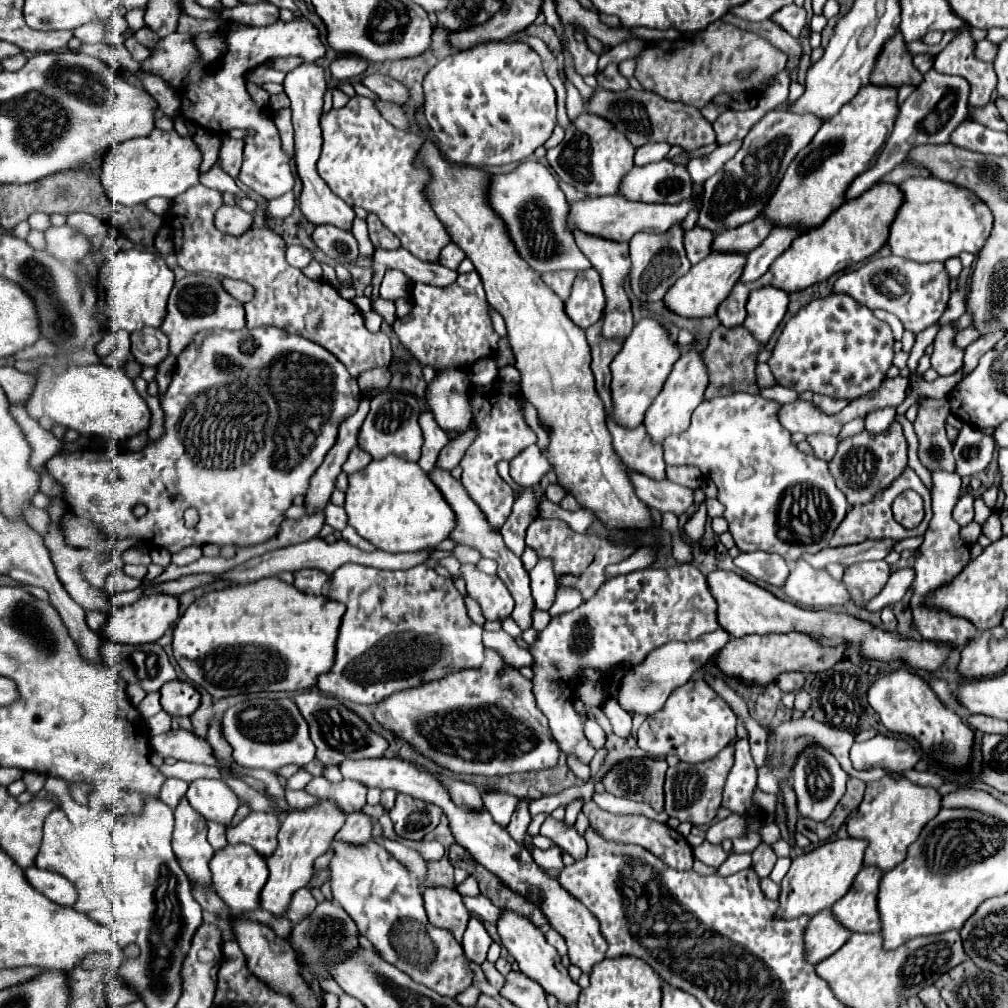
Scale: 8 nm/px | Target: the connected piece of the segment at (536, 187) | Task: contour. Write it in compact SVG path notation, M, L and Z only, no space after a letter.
M523 160L513 172L491 176L487 186L487 204L503 220L517 254L539 274L559 270L587 270L591 262L579 250L567 222L569 204L561 192L551 168L539 160Z

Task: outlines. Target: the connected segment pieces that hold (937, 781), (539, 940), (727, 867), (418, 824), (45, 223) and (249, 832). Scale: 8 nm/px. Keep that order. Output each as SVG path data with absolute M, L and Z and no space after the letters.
M909 770L902 773L905 778L920 786L931 786L938 789L944 783L944 779L936 772L932 771L919 772L916 770Z
M505 910L505 912L501 912L501 918L499 918L499 922L497 922L497 932L499 932L499 936L501 936L503 946L509 950L509 954L513 956L513 960L517 962L519 970L521 970L525 976L529 976L531 980L535 980L537 984L541 984L543 990L545 990L547 994L555 996L561 1004L571 1006L571 1004L577 1002L575 992L581 990L579 984L571 980L567 968L561 964L559 954L555 952L553 946L549 946L549 944L545 942L545 936L543 936L543 932L541 932L539 928L535 928L525 916Z
M731 854L719 868L717 868L717 874L719 876L731 876L739 870L745 870L745 868L751 868L751 854Z
M397 794L395 806L389 812L395 832L409 840L423 840L429 832L433 832L441 814L443 810L439 810L439 806L409 798L407 794Z
M31 214L27 222L31 224L33 230L41 230L41 232L45 232L45 230L49 228L49 214Z
M251 812L237 826L227 826L229 844L247 844L255 848L263 858L269 858L277 846L277 832L281 820L271 812Z

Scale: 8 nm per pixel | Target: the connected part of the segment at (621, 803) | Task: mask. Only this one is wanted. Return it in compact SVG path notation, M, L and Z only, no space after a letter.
M593 792L593 800L603 808L603 810L609 810L613 814L645 814L647 818L653 818L653 820L659 820L659 822L667 822L667 814L661 812L657 814L655 810L651 810L651 806L647 804L639 804L639 802L631 802L631 800L623 800L623 798L617 798L609 792Z

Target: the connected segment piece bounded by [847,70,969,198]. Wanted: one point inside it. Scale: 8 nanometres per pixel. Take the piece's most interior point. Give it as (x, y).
(938, 105)

